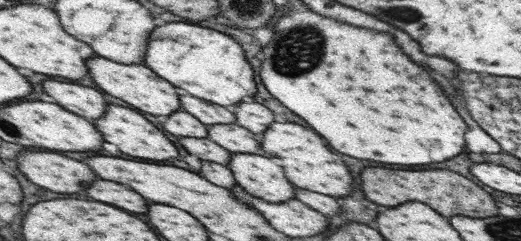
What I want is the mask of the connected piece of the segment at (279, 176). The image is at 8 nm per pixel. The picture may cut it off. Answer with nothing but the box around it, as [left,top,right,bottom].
[228,154,294,202]

